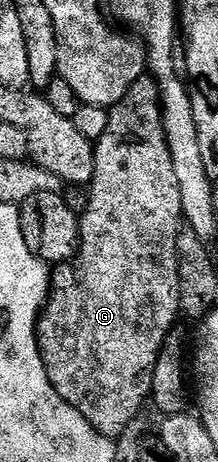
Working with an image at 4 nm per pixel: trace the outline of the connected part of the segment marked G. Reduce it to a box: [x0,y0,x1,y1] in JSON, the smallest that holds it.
[36,74,184,441]

